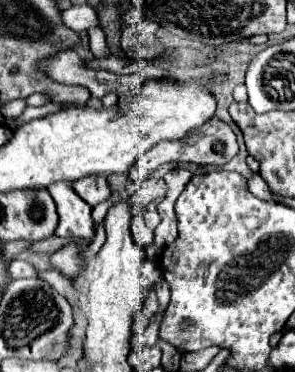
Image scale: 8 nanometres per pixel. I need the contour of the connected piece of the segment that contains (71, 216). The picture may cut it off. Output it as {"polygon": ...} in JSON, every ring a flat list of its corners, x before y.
{"polygon":[[58,181,58,185,50,185,50,195,56,201,60,223,56,227,56,235,60,237,82,237,92,239,94,237,94,225,90,211,92,207,74,193,72,183]]}

